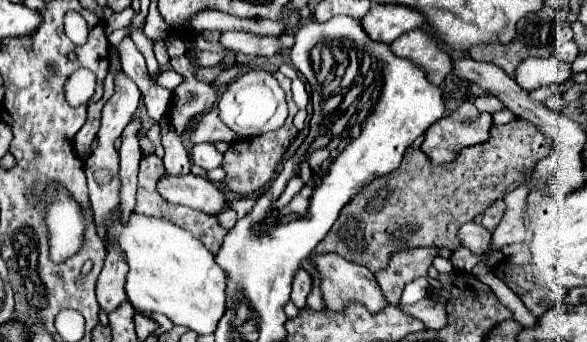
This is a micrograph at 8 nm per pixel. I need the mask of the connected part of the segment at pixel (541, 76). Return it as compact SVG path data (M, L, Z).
M529 58L525 64L519 64L515 82L525 90L535 90L539 86L563 84L571 76L571 66L565 62L549 58Z

